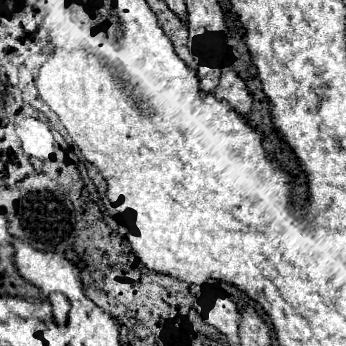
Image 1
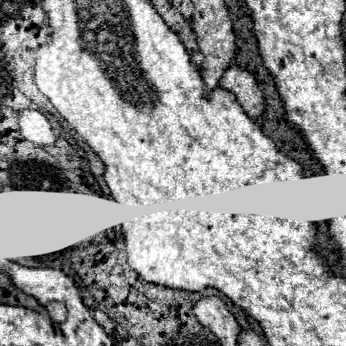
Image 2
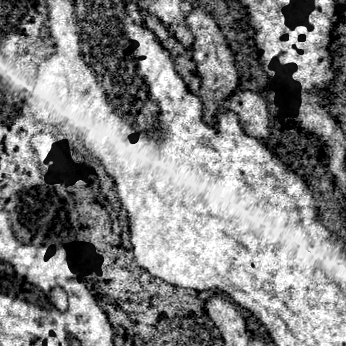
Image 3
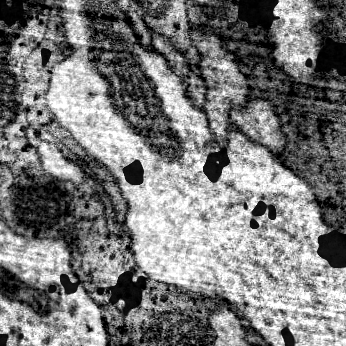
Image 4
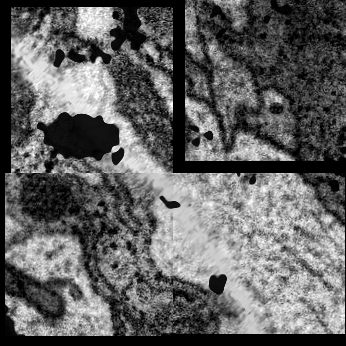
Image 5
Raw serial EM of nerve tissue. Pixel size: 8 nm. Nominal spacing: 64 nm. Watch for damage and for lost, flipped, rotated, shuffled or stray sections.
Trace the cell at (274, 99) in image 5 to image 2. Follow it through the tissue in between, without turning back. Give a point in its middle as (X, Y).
(237, 80)

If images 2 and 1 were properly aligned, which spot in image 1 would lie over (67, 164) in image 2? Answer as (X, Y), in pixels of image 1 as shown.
(75, 191)

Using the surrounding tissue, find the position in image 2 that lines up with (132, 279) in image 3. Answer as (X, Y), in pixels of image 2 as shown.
(129, 293)

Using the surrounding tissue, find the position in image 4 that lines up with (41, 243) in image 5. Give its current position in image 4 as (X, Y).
(31, 249)

